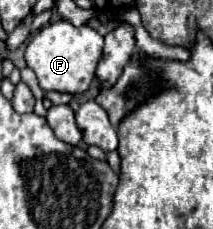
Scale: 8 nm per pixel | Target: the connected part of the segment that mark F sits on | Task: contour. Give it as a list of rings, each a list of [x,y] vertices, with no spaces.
[[[59,20],[55,24],[47,24],[41,28],[25,50],[27,66],[35,72],[39,86],[47,90],[67,92],[67,94],[81,94],[89,88],[91,80],[95,78],[95,68],[103,54],[103,36],[89,28],[87,24],[75,28],[73,24]]]

